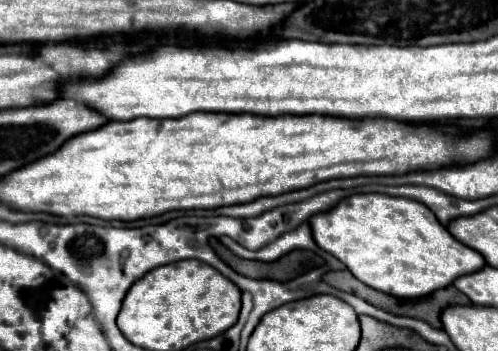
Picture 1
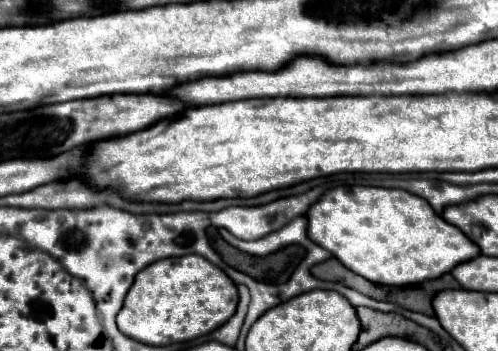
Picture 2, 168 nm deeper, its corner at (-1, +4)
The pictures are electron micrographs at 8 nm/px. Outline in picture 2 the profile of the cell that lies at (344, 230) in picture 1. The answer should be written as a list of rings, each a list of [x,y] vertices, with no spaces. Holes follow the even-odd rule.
[[[334,187],[328,189],[306,213],[308,217],[308,237],[320,247],[328,249],[342,265],[350,271],[362,275],[364,279],[378,285],[412,287],[424,281],[432,281],[450,273],[456,265],[476,259],[480,255],[478,245],[474,245],[458,227],[446,223],[432,207],[418,195],[404,189],[384,189],[384,187]]]

